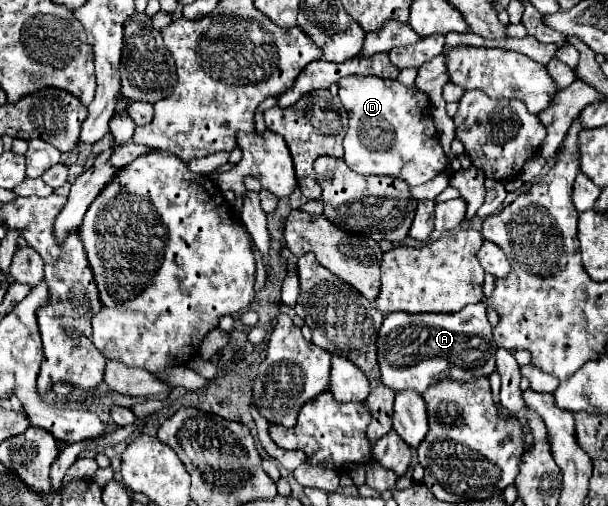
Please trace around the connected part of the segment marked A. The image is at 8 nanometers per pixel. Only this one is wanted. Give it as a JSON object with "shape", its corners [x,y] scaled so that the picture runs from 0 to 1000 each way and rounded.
{"shape":[[[793,599],[760,611],[753,615],[753,623],[668,623],[664,615],[641,619],[632,626],[632,638],[628,638],[628,650],[622,654],[622,674],[618,674],[625,753],[648,773],[678,769],[694,777],[701,773],[701,765],[707,765],[707,757],[720,757],[720,749],[734,749],[734,745],[740,749],[803,745],[816,729],[816,717],[813,717],[816,678],[806,654],[809,654],[809,642],[803,638],[799,607],[793,607]]]}

